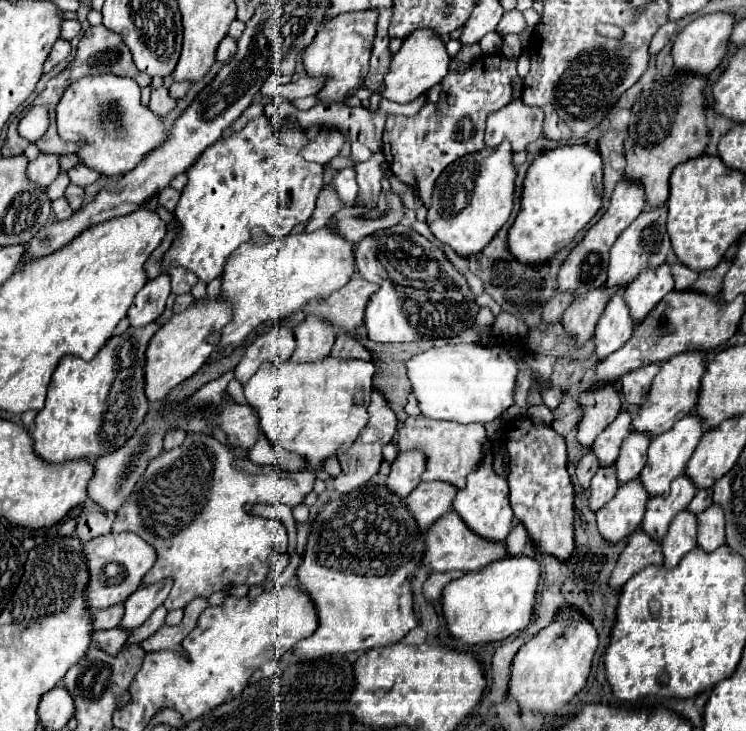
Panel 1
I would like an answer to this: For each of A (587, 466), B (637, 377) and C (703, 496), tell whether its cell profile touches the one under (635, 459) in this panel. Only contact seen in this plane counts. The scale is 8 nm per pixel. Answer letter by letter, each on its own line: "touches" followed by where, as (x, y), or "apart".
A: apart
B: apart
C: apart

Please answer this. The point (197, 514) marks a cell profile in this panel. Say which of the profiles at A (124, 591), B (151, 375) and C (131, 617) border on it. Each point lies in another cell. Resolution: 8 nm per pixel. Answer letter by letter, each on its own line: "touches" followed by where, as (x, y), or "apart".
A: touches (146, 542)
B: apart
C: touches (161, 580)

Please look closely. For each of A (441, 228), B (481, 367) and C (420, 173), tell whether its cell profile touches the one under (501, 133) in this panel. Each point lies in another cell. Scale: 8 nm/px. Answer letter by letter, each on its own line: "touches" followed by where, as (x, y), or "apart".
A: touches (501, 144)
B: apart
C: touches (486, 119)

